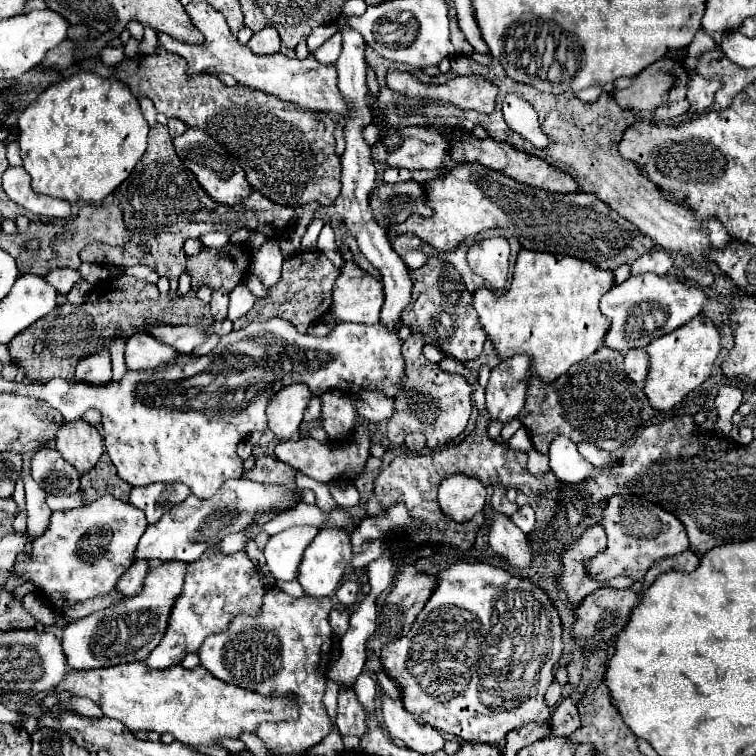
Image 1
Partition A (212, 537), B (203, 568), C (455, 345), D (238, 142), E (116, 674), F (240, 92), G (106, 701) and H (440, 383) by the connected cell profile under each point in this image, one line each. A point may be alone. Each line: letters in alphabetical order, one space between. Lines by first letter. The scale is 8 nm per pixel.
A
B
C
D F
E G
H

